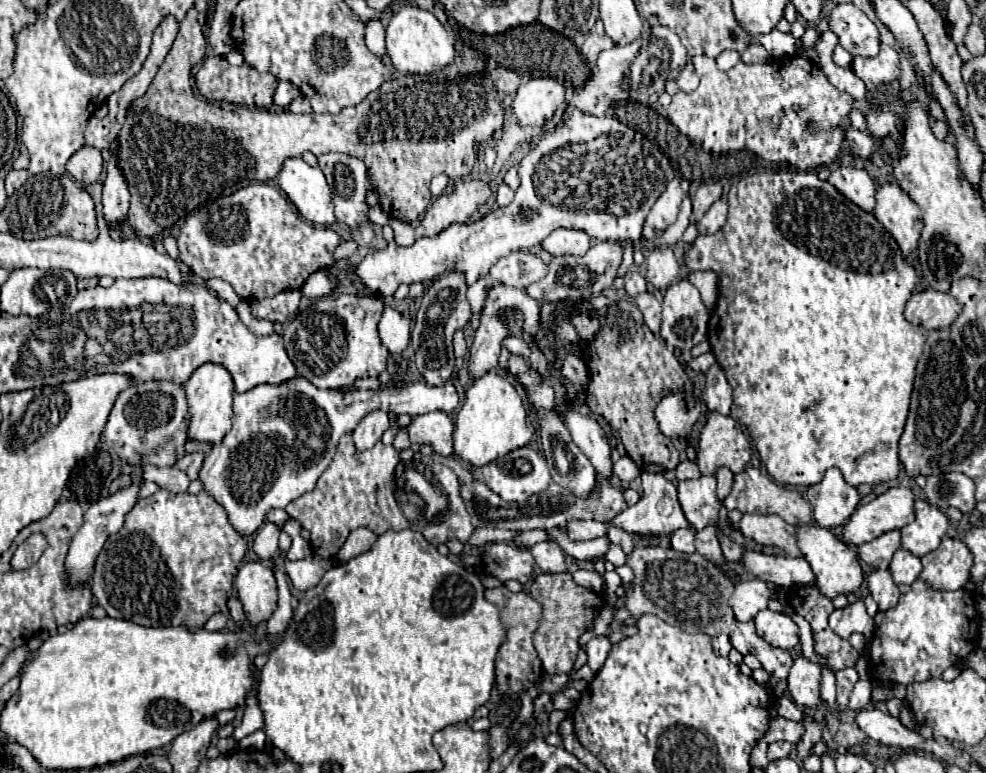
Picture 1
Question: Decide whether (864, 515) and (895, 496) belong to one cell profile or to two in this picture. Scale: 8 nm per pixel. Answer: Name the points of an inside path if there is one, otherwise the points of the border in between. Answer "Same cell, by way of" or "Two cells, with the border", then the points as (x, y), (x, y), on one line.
Same cell, by way of (879, 504)

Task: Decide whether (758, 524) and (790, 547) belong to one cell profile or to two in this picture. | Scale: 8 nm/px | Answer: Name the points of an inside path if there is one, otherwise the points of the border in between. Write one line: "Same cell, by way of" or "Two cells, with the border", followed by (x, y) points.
Same cell, by way of (761, 525)

